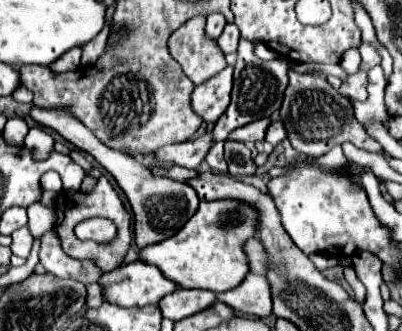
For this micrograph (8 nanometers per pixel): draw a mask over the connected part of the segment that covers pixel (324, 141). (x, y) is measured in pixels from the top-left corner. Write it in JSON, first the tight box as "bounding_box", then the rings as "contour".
{"bounding_box":[281,68,379,156],"contour":[[[289,68],[289,86],[285,90],[283,106],[281,106],[281,120],[285,122],[289,142],[293,148],[307,156],[323,156],[335,144],[351,142],[357,148],[365,148],[369,152],[379,152],[379,142],[367,136],[365,128],[353,114],[353,106],[347,96],[339,94],[325,78],[313,74],[301,74]]]}

